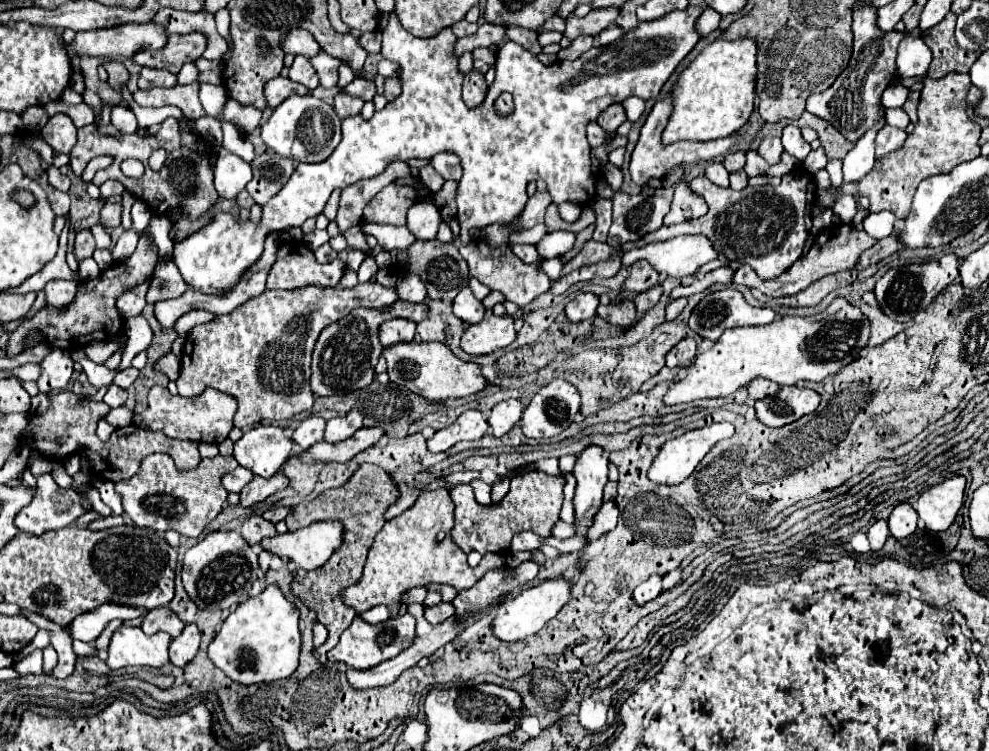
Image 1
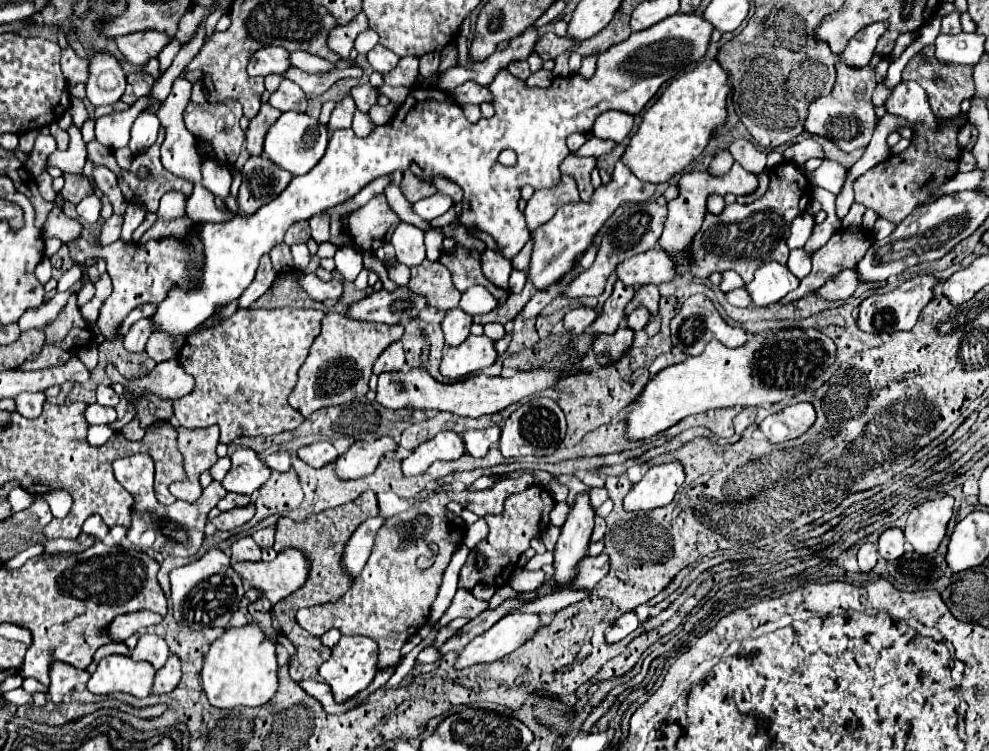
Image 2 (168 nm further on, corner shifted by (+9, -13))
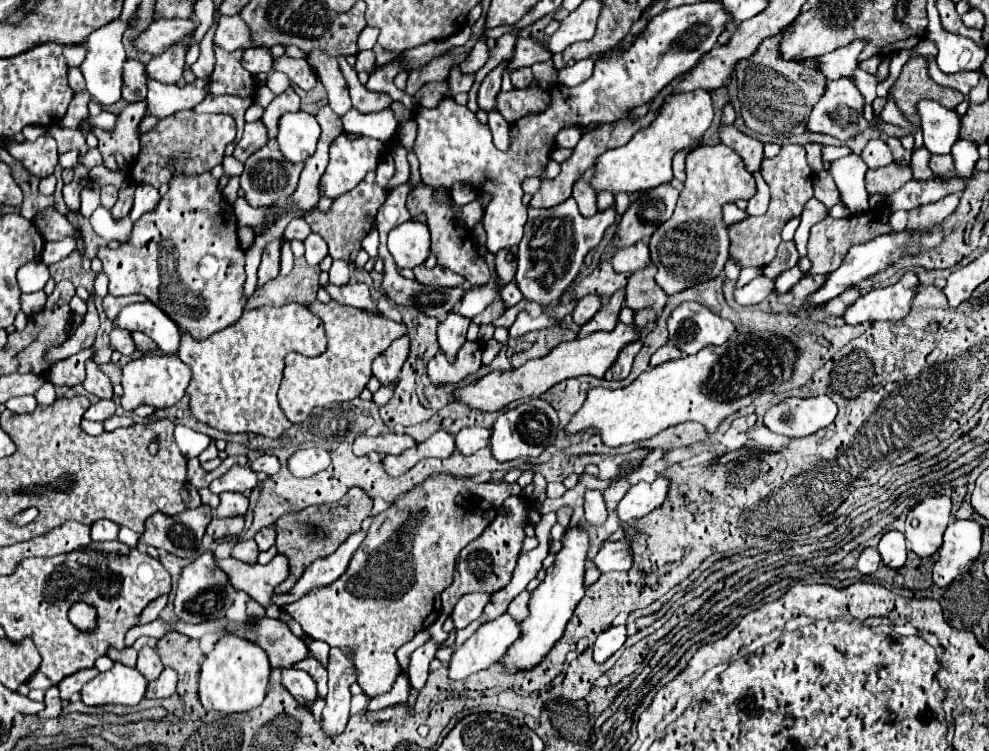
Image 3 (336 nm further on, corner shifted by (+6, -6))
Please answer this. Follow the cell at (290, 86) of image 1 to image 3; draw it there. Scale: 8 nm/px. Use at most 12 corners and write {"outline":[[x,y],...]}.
{"outline":[[262,119],[246,123],[234,157],[244,163],[268,143]]}

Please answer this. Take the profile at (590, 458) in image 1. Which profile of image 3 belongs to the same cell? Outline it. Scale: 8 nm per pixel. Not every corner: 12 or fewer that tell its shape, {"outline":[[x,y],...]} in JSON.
{"outline":[[568,527],[530,597],[522,635],[500,659],[532,669],[584,597],[586,529]]}

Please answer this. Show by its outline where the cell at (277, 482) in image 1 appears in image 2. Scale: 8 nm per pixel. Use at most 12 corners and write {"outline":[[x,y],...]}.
{"outline":[[253,506],[221,512],[213,526],[231,532],[255,514]]}

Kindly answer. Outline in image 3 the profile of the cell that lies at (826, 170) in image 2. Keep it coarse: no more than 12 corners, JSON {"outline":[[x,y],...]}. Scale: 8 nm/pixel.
{"outline":[[858,155],[832,161],[840,197],[852,215],[868,211],[868,167]]}

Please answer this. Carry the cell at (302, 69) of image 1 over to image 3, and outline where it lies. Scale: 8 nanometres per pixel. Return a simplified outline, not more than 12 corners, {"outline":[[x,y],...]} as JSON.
{"outline":[[294,87],[268,105],[262,121],[270,139],[278,131],[278,119],[288,111],[300,109]]}

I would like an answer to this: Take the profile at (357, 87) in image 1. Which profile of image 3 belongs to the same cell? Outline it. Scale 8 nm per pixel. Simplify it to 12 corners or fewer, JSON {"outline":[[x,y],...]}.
{"outline":[[386,65],[370,75],[366,89],[386,93],[402,101],[408,109],[416,107],[392,81],[400,65]]}

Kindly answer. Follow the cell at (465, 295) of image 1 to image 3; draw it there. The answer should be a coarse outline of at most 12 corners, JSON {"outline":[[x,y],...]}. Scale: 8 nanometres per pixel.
{"outline":[[450,311],[440,321],[440,349],[454,359],[472,321]]}

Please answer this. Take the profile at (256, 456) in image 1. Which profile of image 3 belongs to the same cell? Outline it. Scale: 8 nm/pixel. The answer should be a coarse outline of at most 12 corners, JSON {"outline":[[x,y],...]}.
{"outline":[[232,465],[210,489],[250,493],[258,485],[258,473],[248,465]]}

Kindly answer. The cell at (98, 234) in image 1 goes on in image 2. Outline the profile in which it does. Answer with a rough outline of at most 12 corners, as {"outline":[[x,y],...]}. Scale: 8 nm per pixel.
{"outline":[[53,208],[43,224],[45,238],[71,242],[83,226],[61,208]]}

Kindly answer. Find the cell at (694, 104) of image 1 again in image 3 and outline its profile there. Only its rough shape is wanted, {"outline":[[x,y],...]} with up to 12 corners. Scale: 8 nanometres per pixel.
{"outline":[[706,89],[670,93],[654,123],[596,161],[596,191],[670,183],[714,117]]}

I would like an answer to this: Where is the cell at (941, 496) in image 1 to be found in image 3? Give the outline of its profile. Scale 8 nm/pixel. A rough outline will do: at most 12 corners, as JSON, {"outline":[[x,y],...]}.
{"outline":[[928,497],[908,513],[904,535],[916,555],[940,549],[950,497]]}

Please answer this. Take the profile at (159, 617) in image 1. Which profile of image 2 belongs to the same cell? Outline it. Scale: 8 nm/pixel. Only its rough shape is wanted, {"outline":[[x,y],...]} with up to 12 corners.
{"outline":[[141,636],[131,658],[161,670],[169,658],[167,642]]}

